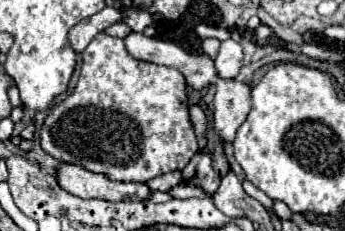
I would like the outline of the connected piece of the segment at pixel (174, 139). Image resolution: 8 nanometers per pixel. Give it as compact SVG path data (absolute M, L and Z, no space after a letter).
M100 32L88 44L82 52L82 62L84 66L74 92L50 110L40 128L42 148L60 162L78 164L90 172L98 172L120 182L146 182L160 174L186 168L198 152L198 142L188 114L184 76L176 68L132 58L126 52L124 40L112 38L106 32Z

